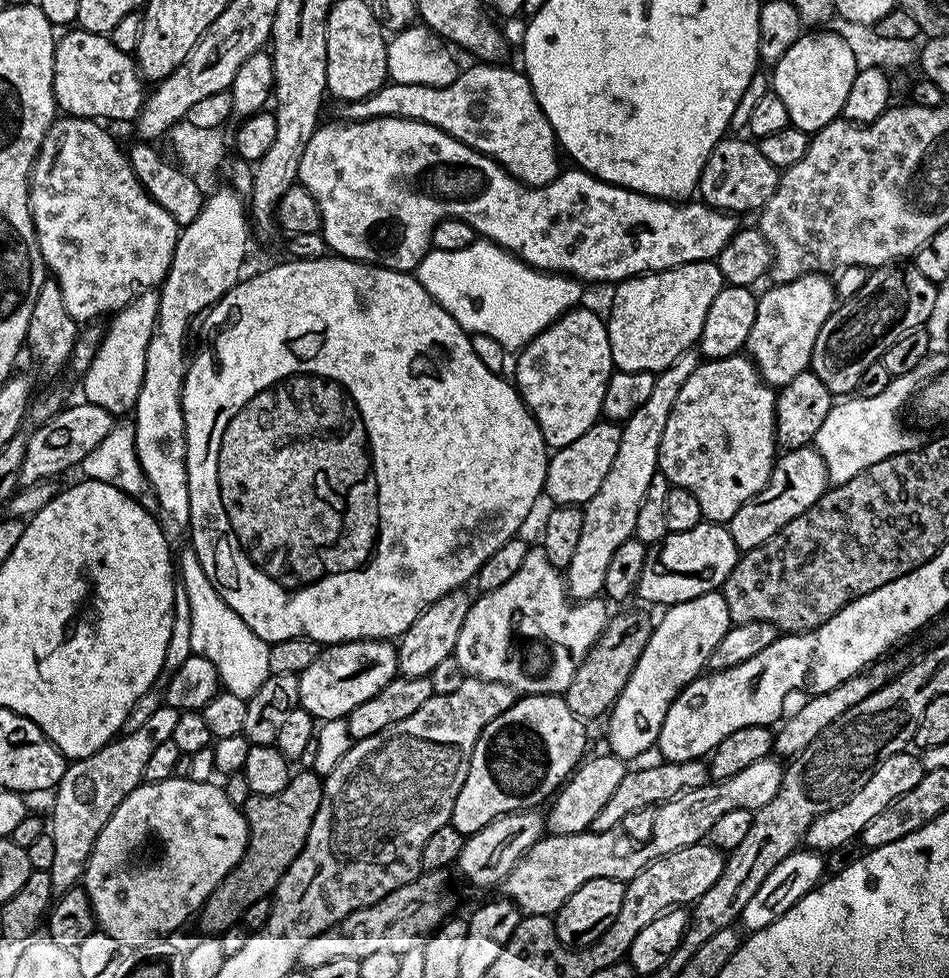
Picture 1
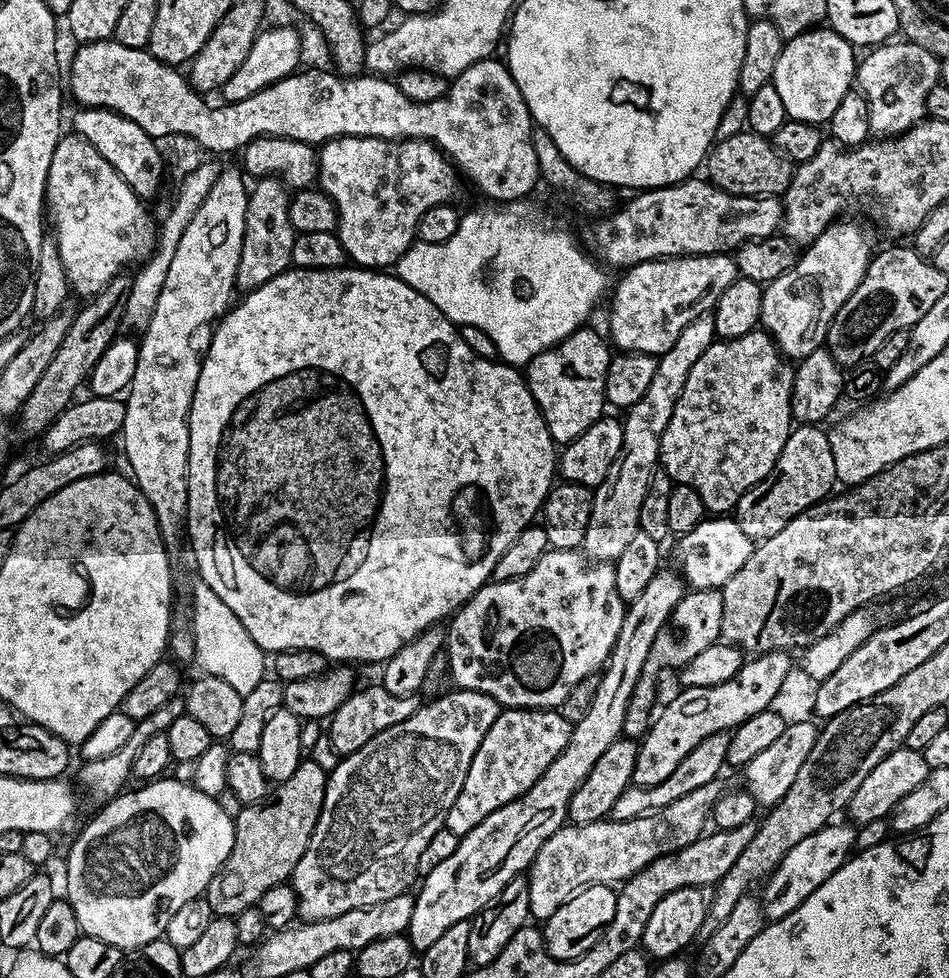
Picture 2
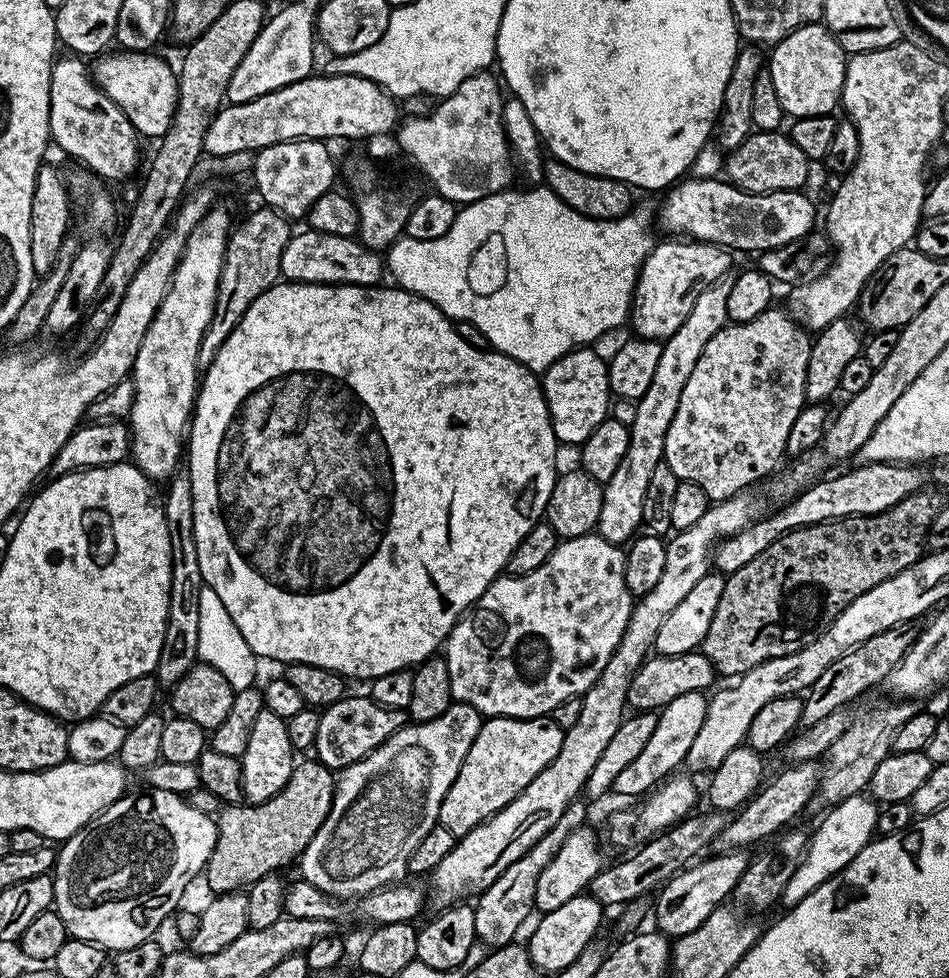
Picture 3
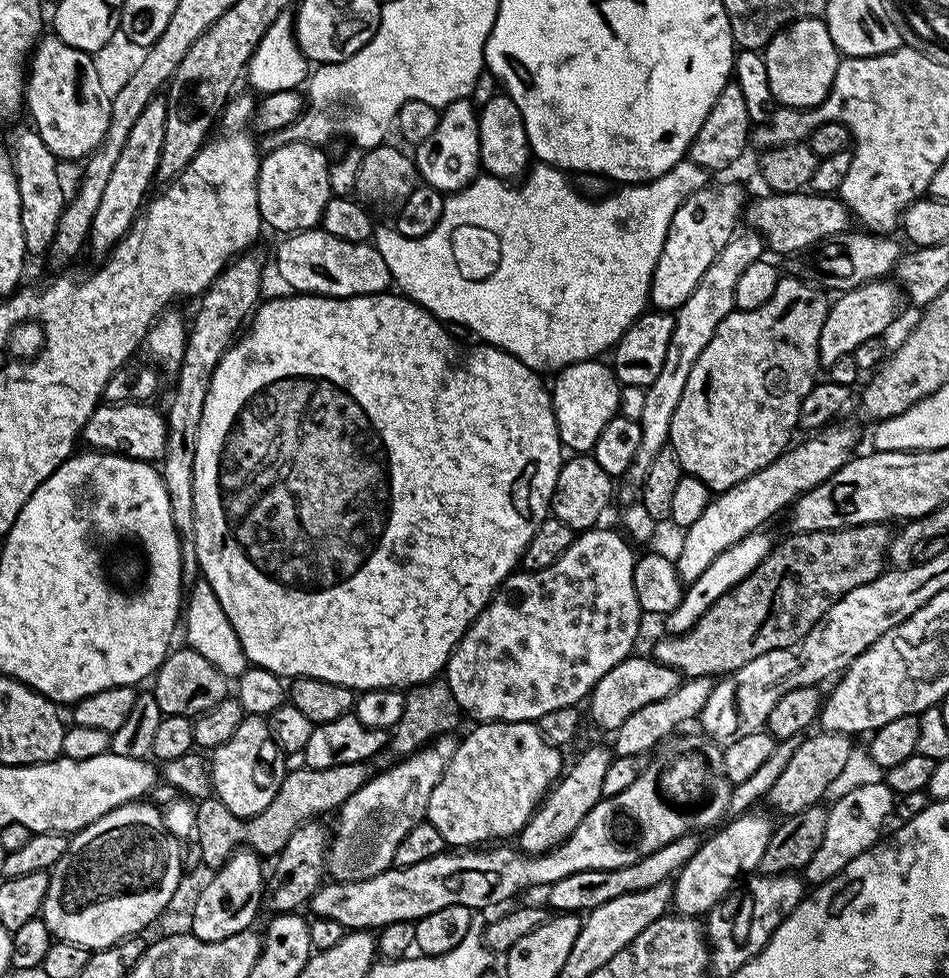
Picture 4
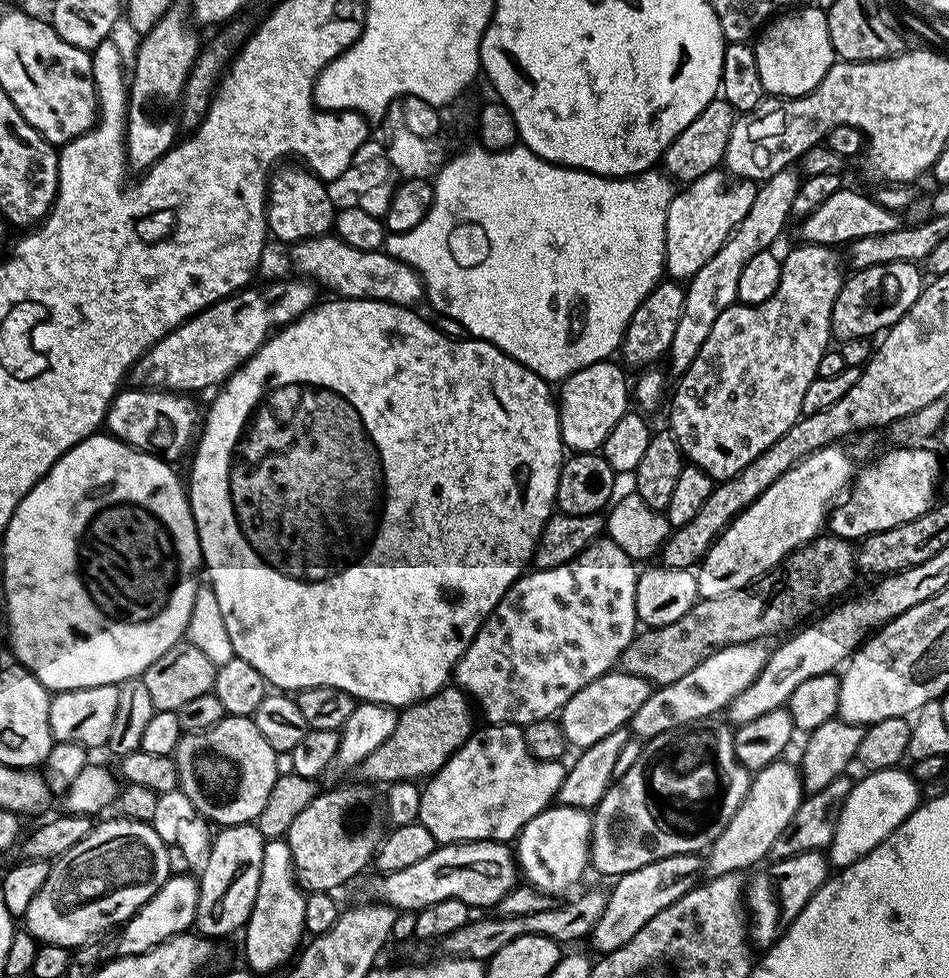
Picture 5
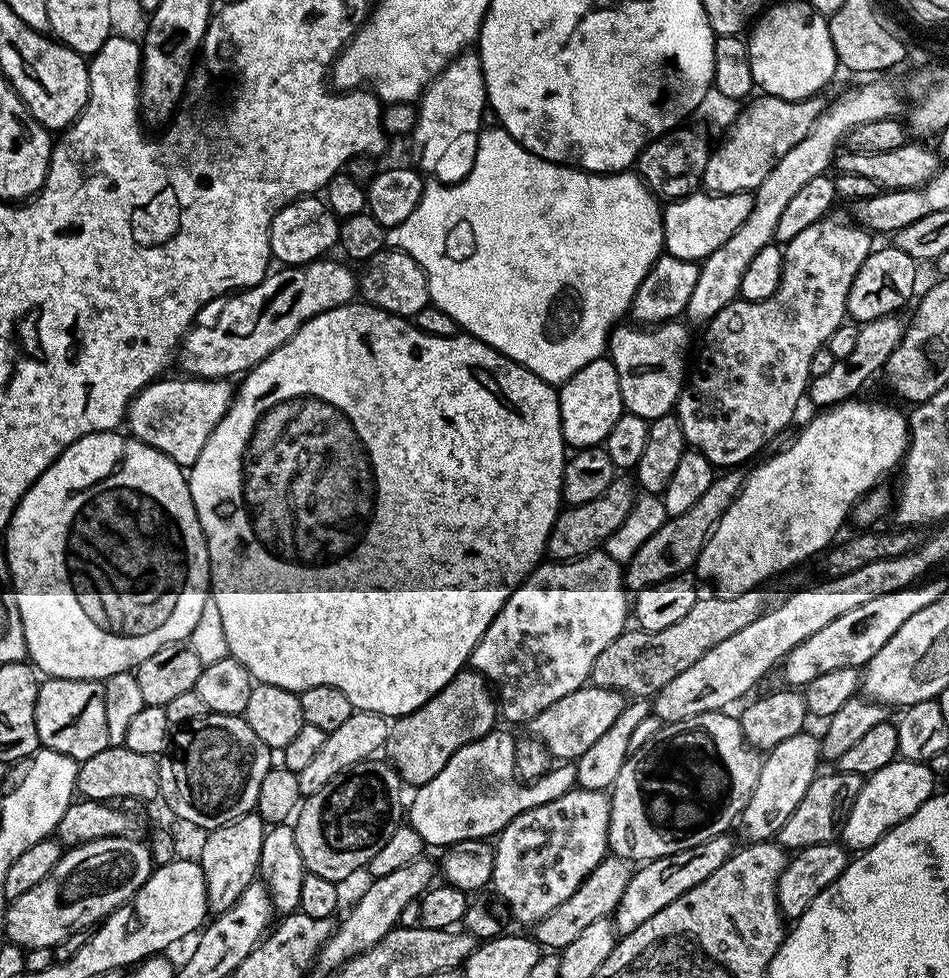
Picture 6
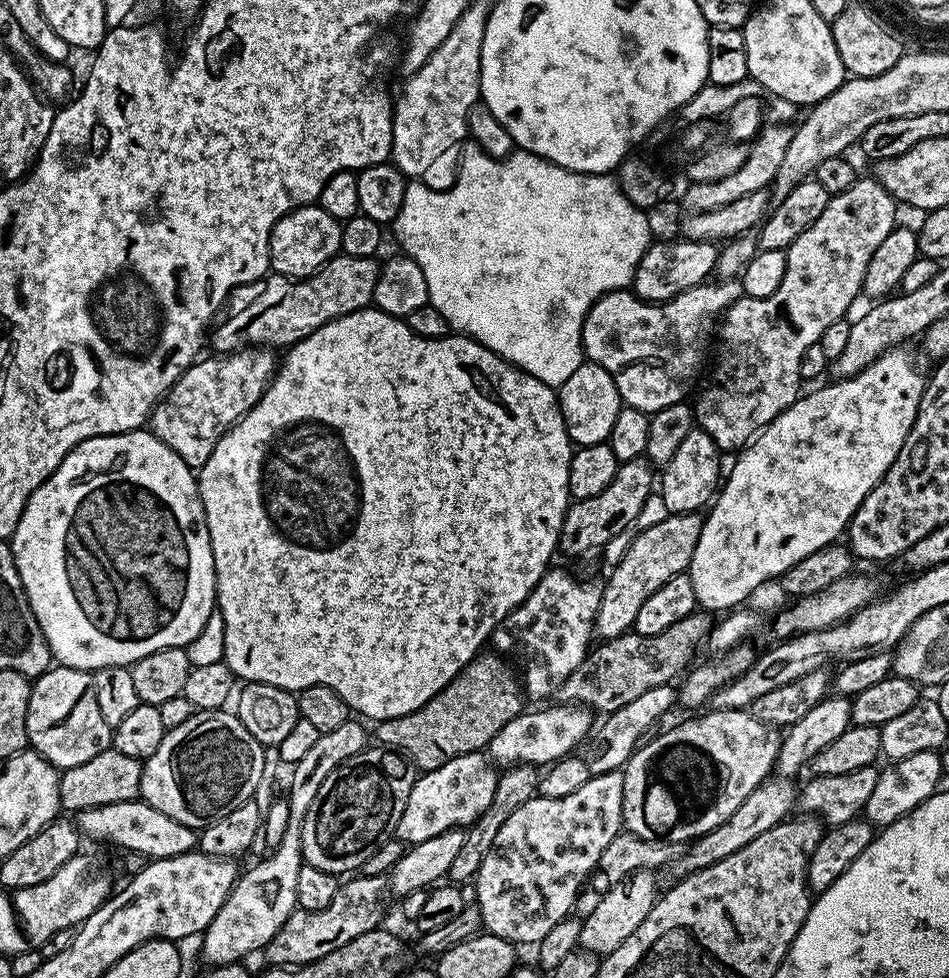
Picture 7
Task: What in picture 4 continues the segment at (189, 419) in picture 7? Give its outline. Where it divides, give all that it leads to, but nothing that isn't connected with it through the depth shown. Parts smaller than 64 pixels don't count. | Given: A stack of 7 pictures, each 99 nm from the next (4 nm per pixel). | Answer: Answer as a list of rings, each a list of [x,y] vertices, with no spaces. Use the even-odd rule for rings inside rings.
[[[101,402],[90,414],[84,424],[82,440],[89,449],[97,452],[109,452],[115,456],[125,456],[131,460],[159,462],[166,450],[168,422],[163,411],[160,412],[148,402],[129,402],[127,404],[109,404]]]

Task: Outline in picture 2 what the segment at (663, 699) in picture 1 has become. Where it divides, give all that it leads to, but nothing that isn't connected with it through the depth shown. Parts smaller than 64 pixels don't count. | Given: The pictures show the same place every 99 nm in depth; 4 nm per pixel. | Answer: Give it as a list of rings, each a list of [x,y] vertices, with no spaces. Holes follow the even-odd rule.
[[[714,588],[685,591],[678,606],[672,611],[670,624],[671,627],[676,627],[676,632],[665,630],[658,634],[658,638],[650,650],[650,658],[646,658],[646,666],[638,678],[638,686],[630,698],[630,706],[626,710],[626,722],[624,723],[623,735],[625,737],[640,738],[648,731],[650,717],[653,715],[652,703],[656,700],[656,675],[659,674],[660,668],[668,667],[679,670],[686,662],[690,662],[690,658],[702,654],[702,650],[706,650],[706,646],[720,640],[722,598],[719,591]]]

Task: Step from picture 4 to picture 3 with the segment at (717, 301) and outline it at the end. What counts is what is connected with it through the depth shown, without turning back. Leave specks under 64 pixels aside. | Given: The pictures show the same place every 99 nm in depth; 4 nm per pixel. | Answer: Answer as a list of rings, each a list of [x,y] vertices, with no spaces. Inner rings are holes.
[[[725,278],[702,290],[702,295],[698,297],[698,302],[694,302],[694,310],[690,310],[686,322],[682,322],[682,326],[674,330],[669,340],[663,341],[662,359],[658,361],[654,379],[650,381],[646,394],[642,394],[642,398],[634,404],[636,413],[633,414],[632,420],[630,419],[628,430],[630,446],[626,446],[626,454],[618,465],[618,471],[610,477],[610,482],[603,485],[602,514],[598,514],[595,531],[602,538],[606,538],[606,542],[627,545],[644,523],[642,501],[646,498],[646,485],[650,483],[654,466],[658,466],[664,459],[666,430],[670,430],[670,422],[674,422],[678,398],[682,398],[682,390],[694,371],[702,350],[706,350],[706,342],[710,342],[710,338],[714,338],[714,334],[718,334],[718,330],[722,330],[725,324],[729,323],[726,298],[730,298],[731,285],[732,280]]]

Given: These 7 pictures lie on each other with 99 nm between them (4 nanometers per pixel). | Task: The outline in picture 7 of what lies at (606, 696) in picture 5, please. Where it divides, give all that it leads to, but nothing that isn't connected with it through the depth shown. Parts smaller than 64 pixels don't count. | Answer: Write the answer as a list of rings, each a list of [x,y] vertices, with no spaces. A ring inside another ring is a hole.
[[[555,703],[554,706],[542,706],[540,710],[521,711],[502,726],[489,742],[486,752],[497,767],[512,767],[515,764],[534,764],[548,766],[564,756],[571,755],[581,747],[594,728],[593,711],[580,705]]]

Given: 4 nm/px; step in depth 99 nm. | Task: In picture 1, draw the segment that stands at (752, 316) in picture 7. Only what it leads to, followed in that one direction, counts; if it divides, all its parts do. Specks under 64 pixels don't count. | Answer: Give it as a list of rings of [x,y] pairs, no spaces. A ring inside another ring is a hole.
[[[744,354],[697,363],[694,374],[682,382],[682,390],[670,410],[670,418],[666,418],[666,430],[662,430],[658,470],[669,485],[690,490],[690,494],[698,498],[705,521],[727,525],[728,520],[742,510],[745,502],[766,486],[778,455],[777,395],[777,389],[760,377],[755,364]]]

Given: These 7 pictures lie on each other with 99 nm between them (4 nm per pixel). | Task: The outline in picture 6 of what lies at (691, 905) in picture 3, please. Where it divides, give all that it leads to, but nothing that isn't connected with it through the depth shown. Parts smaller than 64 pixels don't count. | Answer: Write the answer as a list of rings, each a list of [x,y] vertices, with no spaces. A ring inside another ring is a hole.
[[[805,730],[794,738],[786,738],[786,742],[778,742],[778,746],[770,749],[761,759],[758,782],[742,813],[745,841],[772,840],[782,830],[786,818],[794,814],[798,802],[802,802],[810,782],[814,782],[822,757],[819,739],[815,735],[812,737],[810,732]]]

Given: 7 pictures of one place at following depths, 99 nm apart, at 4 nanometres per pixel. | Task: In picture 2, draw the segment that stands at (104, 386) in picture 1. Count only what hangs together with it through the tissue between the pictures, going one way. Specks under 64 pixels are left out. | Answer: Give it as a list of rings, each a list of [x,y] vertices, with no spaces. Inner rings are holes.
[[[204,160],[196,169],[185,173],[181,179],[182,182],[178,188],[176,198],[165,216],[163,222],[157,227],[156,244],[151,255],[143,261],[143,264],[136,270],[133,275],[130,296],[127,298],[126,310],[123,314],[123,329],[136,328],[143,330],[149,325],[150,318],[153,316],[154,306],[157,305],[158,296],[162,292],[162,285],[166,282],[167,271],[170,270],[171,259],[174,258],[175,251],[178,248],[179,239],[182,233],[189,226],[194,214],[206,200],[210,192],[210,187],[218,180],[218,174],[223,172],[223,165],[210,160]]]

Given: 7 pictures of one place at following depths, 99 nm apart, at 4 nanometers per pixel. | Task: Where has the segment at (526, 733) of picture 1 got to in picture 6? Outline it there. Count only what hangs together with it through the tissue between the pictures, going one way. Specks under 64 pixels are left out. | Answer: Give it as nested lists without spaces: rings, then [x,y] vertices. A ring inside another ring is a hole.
[[[490,731],[462,746],[458,754],[442,766],[438,778],[430,778],[430,782],[415,789],[416,797],[413,800],[411,797],[406,808],[406,820],[418,830],[425,845],[432,847],[433,844],[444,850],[467,840],[495,838],[518,814],[554,802],[554,798],[562,798],[562,794],[577,787],[576,766],[572,762],[557,763],[537,780],[521,780],[514,766],[517,737],[500,731]]]

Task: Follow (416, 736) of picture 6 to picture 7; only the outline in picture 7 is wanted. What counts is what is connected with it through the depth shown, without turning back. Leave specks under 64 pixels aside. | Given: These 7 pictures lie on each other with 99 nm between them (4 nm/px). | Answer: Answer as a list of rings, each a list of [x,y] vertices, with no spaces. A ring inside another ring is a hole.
[[[481,651],[430,702],[410,714],[379,725],[383,747],[408,757],[421,773],[438,770],[462,754],[487,749],[502,726],[525,707],[525,693],[517,669],[503,655]]]

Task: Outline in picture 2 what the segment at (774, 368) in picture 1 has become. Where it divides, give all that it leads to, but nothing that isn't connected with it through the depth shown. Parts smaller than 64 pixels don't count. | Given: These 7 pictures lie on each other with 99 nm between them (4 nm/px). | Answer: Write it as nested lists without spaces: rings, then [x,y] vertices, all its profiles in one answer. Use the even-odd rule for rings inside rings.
[[[833,222],[823,228],[803,249],[793,268],[763,285],[760,324],[789,361],[802,361],[814,350],[825,347],[834,314],[858,290],[868,269],[870,251],[863,230],[856,224],[840,223]]]

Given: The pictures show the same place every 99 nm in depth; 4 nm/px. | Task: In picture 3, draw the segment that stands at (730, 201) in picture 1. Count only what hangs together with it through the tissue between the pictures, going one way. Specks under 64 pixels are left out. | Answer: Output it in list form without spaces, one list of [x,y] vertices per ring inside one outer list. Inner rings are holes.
[[[753,131],[742,142],[742,146],[731,149],[727,153],[723,175],[735,188],[754,194],[767,192],[799,192],[808,180],[810,161],[798,146],[783,131],[762,132]]]

